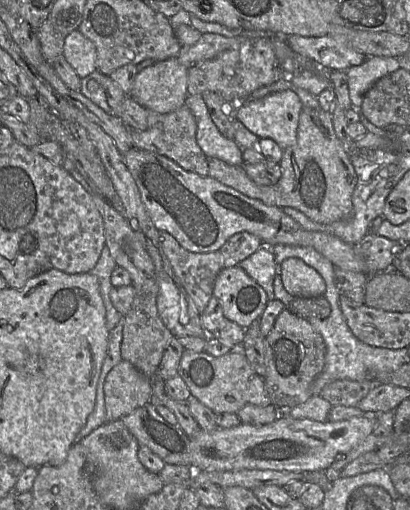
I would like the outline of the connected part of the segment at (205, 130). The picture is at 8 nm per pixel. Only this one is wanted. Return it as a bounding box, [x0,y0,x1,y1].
[184,95,243,166]

